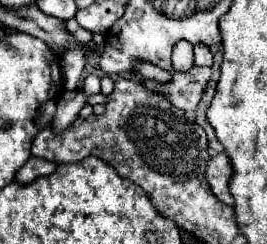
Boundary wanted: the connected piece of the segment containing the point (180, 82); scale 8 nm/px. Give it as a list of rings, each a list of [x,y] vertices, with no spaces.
[[[193,66],[187,74],[173,72],[173,80],[169,84],[145,80],[145,86],[155,90],[155,92],[161,92],[163,96],[167,96],[167,100],[175,108],[193,114],[201,96],[203,96],[203,92],[207,90],[209,80],[211,80],[211,68]]]

